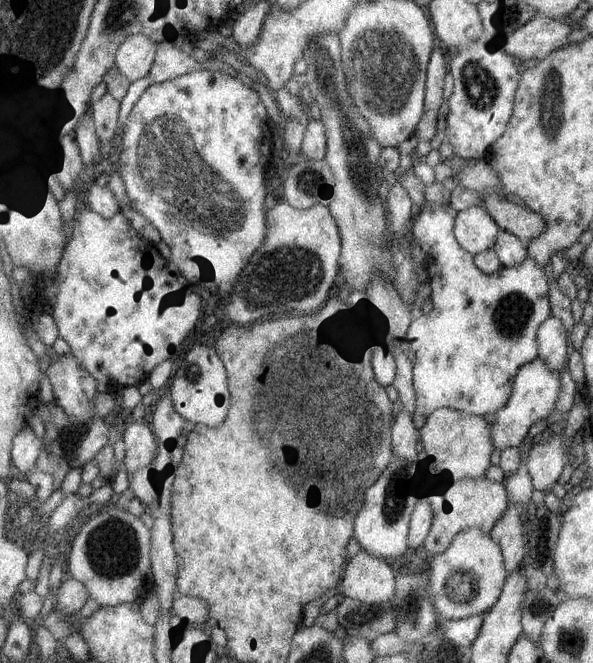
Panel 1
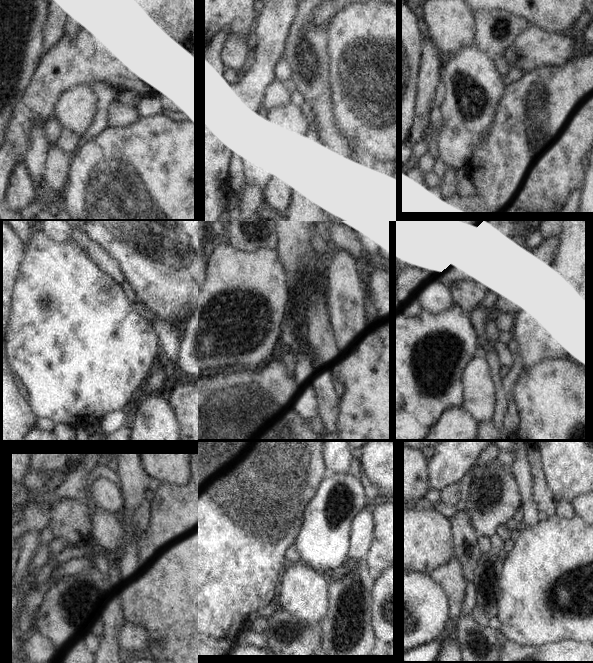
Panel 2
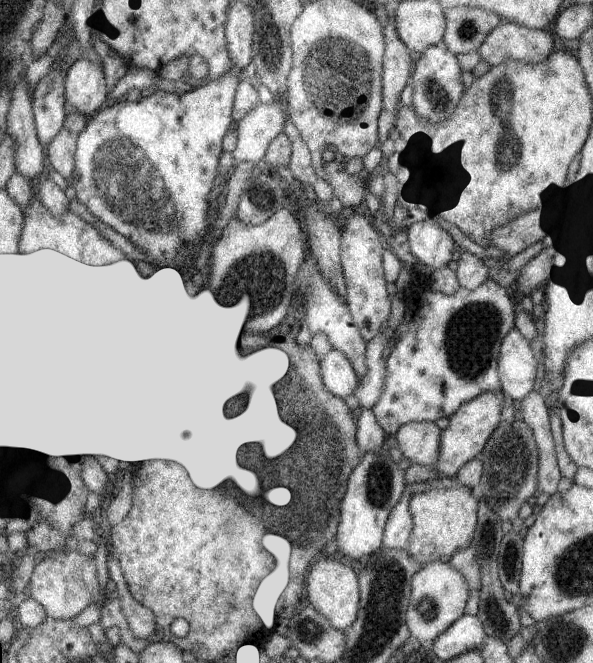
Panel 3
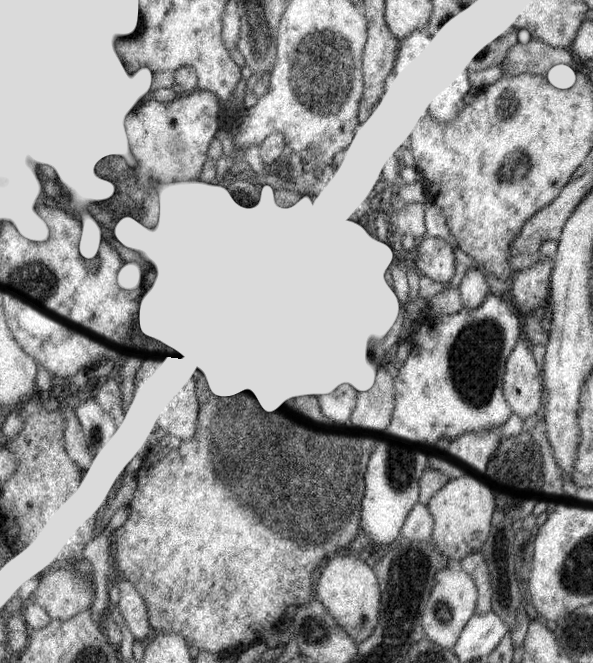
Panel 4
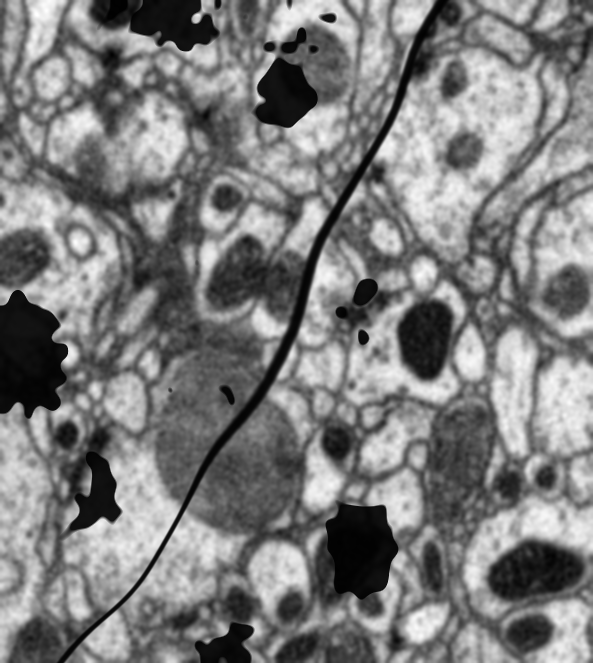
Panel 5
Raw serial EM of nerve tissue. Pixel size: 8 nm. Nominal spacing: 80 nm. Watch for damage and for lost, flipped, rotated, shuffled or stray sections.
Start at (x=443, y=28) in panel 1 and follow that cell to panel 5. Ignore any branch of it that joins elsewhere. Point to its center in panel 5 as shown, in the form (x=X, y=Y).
(x=414, y=12)

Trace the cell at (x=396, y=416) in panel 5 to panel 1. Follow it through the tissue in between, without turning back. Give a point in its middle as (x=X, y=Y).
(x=535, y=389)

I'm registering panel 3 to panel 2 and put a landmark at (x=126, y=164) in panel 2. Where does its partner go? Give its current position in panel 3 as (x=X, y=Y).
(x=135, y=139)

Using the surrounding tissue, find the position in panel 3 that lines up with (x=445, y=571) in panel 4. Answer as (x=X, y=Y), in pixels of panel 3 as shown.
(x=428, y=572)

